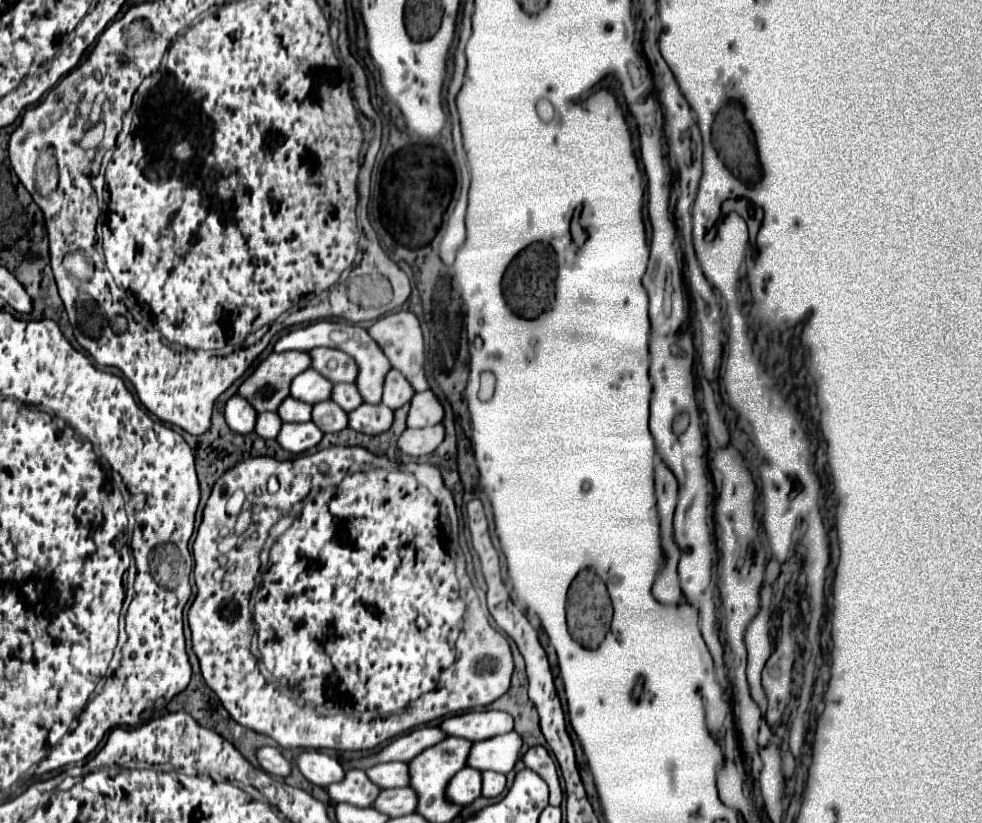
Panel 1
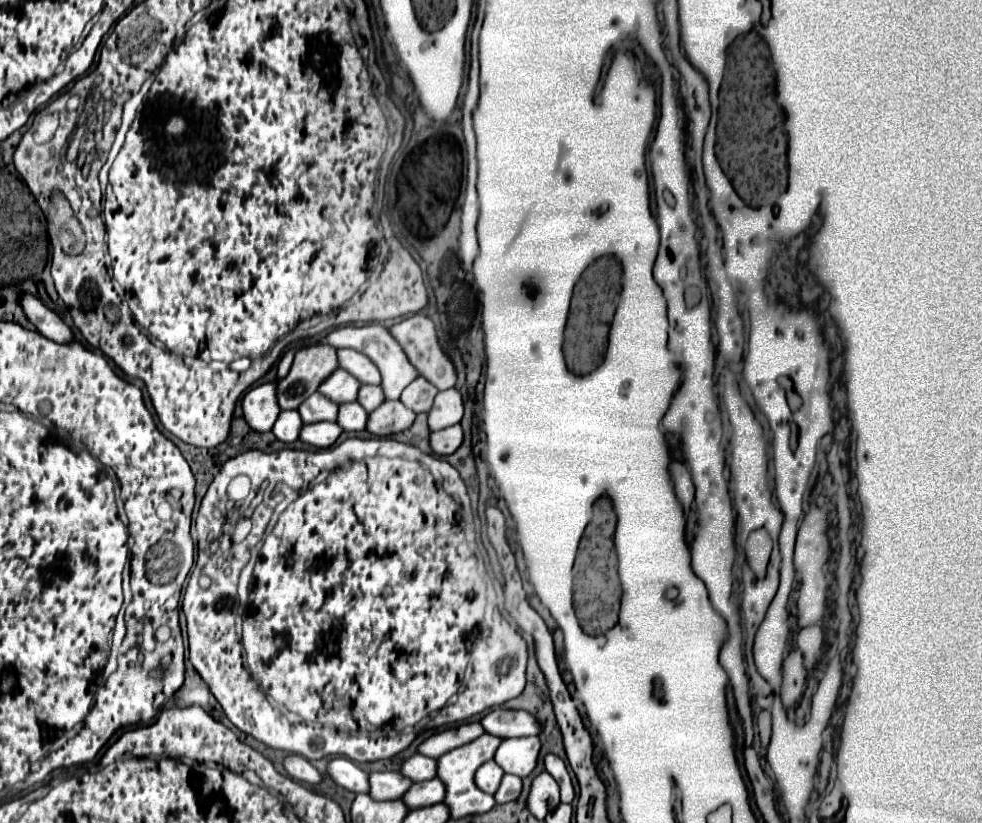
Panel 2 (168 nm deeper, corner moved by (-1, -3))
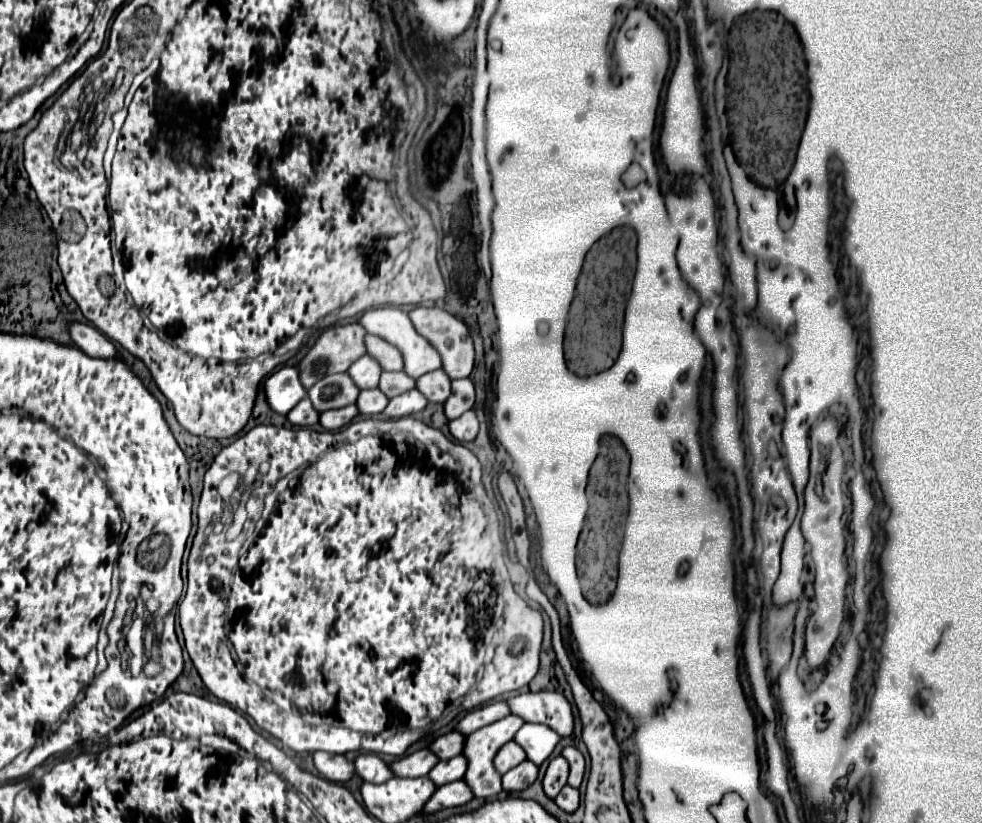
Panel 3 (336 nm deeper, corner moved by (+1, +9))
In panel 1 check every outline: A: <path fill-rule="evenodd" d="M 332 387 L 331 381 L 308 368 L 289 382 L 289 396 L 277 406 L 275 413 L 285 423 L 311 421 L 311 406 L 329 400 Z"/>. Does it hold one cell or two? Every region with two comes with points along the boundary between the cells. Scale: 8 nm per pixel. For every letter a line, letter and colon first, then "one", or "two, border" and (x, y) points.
A: two, border (288, 396), (301, 400), (310, 406)

